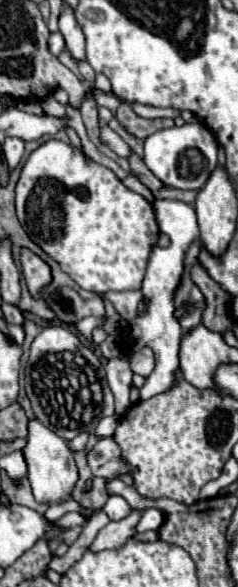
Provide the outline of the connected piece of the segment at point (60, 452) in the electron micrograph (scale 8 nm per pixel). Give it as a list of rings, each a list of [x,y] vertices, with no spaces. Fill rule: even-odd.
[[[29,420],[29,442],[23,450],[27,460],[27,478],[33,486],[33,496],[41,504],[61,504],[73,498],[73,488],[79,480],[79,470],[73,460],[73,452],[67,446],[67,440],[59,438],[55,432],[45,428],[39,420]]]

